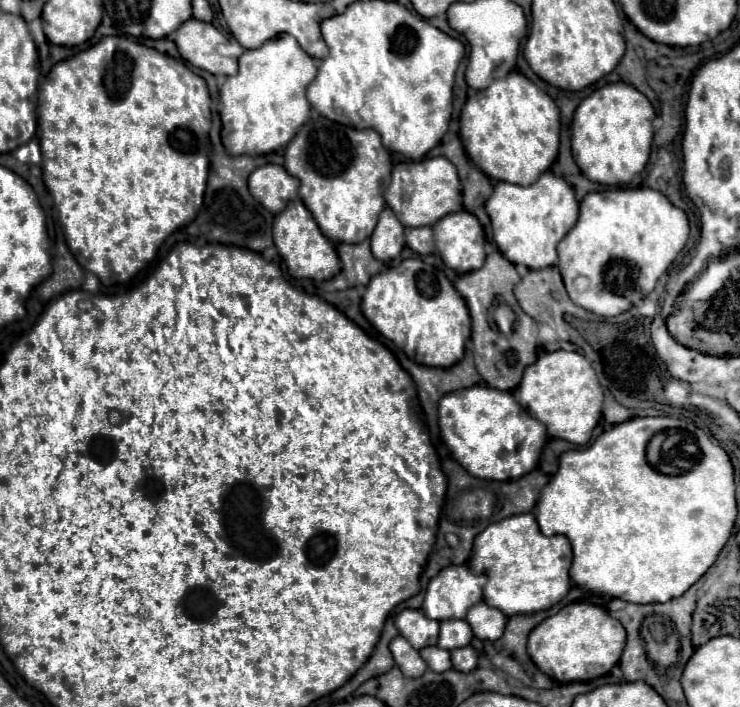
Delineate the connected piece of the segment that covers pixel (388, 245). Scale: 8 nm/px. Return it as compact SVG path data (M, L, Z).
M384 207L378 217L376 229L372 233L372 253L380 261L390 261L404 249L404 227L398 223L396 215Z

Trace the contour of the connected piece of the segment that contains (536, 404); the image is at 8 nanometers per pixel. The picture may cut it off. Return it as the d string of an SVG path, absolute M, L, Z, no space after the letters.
M570 351L542 353L536 363L526 367L516 397L528 415L534 415L534 419L546 425L550 437L566 439L574 445L586 445L590 441L592 429L600 421L604 399L592 365L580 353Z

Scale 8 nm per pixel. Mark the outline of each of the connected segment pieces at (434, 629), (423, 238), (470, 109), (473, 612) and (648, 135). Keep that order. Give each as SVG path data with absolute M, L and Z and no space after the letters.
M404 609L396 615L394 625L398 627L400 635L414 647L422 649L428 645L436 645L438 641L438 621L426 619L426 615L418 609Z
M406 227L406 243L414 253L428 255L434 251L434 239L430 227Z
M518 71L508 73L502 79L494 79L490 87L484 91L472 91L468 101L460 113L460 139L468 153L468 157L476 163L476 167L486 173L490 179L516 183L516 185L530 185L550 169L558 155L558 133L560 133L560 111L556 103L538 89L528 77Z
M482 601L482 603L476 603L474 607L470 607L466 621L470 623L470 627L478 639L494 641L494 639L502 637L508 619L502 611L490 607Z
M610 83L600 89L596 89L592 95L588 95L574 113L574 121L571 123L571 150L572 157L584 177L588 177L594 183L600 185L626 185L632 181L634 175L644 171L648 157L650 157L652 137L652 119L654 119L654 107L650 101L632 85L628 83Z

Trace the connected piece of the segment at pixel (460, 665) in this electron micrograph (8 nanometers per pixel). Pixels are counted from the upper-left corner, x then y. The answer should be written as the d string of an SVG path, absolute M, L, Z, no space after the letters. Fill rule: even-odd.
M462 647L458 651L452 651L452 669L462 671L462 673L470 673L476 667L478 661L478 653L474 647Z

